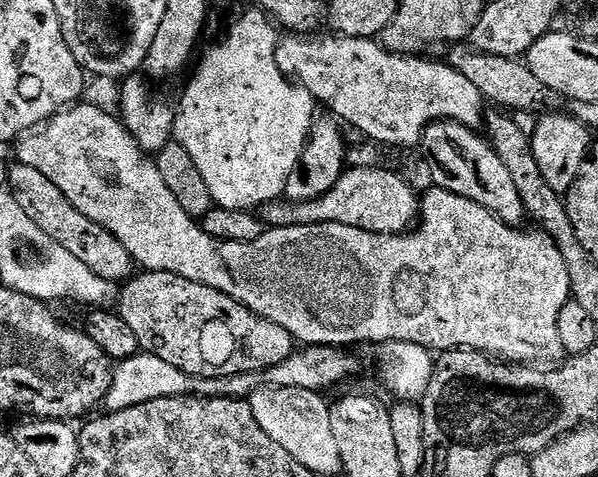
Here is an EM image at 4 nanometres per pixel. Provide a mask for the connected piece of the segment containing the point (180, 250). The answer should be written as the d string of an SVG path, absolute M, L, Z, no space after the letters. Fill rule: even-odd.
M79 101L61 111L49 120L45 125L21 136L17 140L18 147L17 162L24 165L32 165L39 173L44 173L84 217L92 217L96 225L104 225L124 249L134 259L139 268L147 271L167 271L176 273L188 281L196 281L200 285L208 285L228 297L232 297L240 305L244 305L252 313L280 325L299 344L311 347L340 347L343 349L353 348L353 343L411 343L420 345L431 353L444 351L485 351L491 357L497 357L503 361L517 363L519 365L534 365L538 359L557 360L563 354L560 345L560 329L558 328L558 314L564 305L571 302L570 278L568 277L568 265L564 265L564 257L560 249L554 244L552 236L541 229L534 231L521 231L518 225L511 225L500 221L484 205L476 205L476 201L468 201L468 197L460 197L456 193L448 193L448 189L440 189L431 186L430 191L421 192L420 195L420 218L416 226L400 235L381 235L380 233L368 233L364 229L352 229L335 223L321 223L320 225L296 225L295 227L271 227L263 230L260 237L251 243L223 243L221 239L204 233L201 222L184 213L180 201L172 197L172 189L164 185L164 177L160 177L160 169L157 162L149 154L146 154L138 142L122 124L117 114L109 115L102 107L94 103Z

